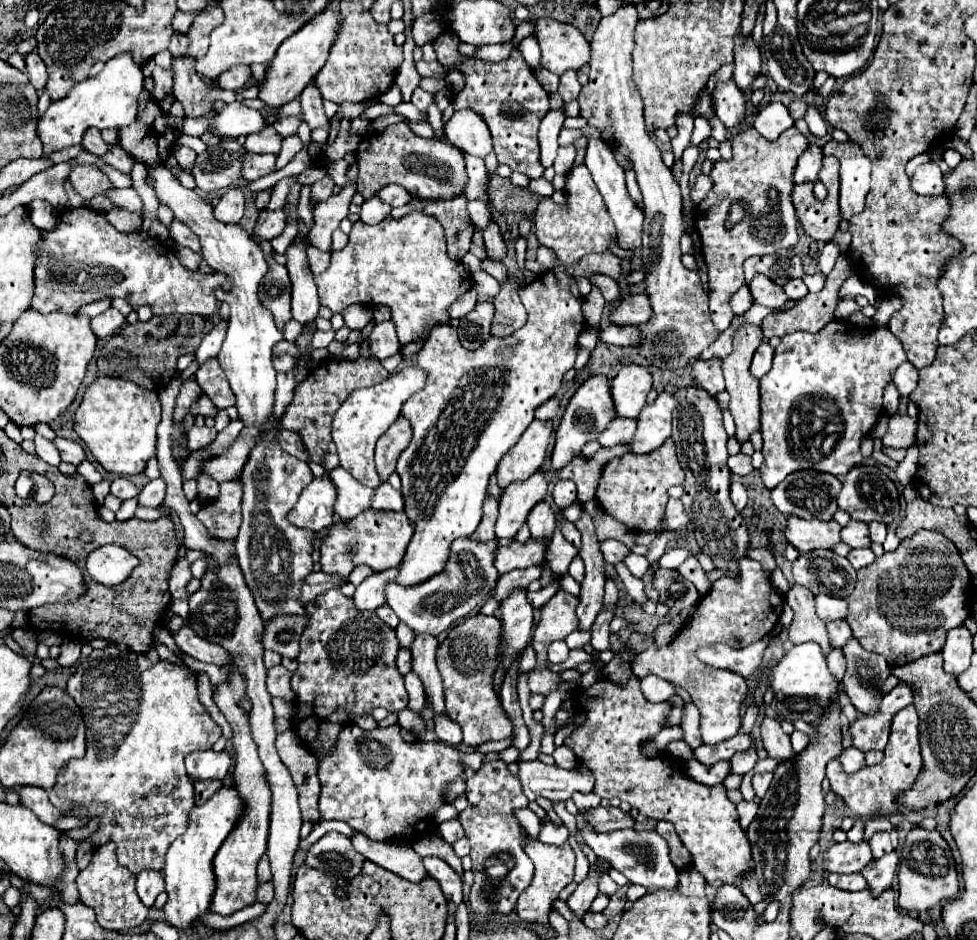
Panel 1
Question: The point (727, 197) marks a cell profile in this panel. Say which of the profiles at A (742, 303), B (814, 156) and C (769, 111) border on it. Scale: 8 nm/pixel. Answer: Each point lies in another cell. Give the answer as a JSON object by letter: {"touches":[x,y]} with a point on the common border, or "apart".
{"A":{"touches":[732,296]},"B":{"touches":[796,163]},"C":{"touches":[768,138]}}

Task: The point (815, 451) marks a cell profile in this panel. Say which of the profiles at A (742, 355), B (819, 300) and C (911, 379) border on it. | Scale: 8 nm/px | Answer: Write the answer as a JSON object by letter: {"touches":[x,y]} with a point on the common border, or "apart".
{"A":{"touches":[759,404]},"B":{"touches":[808,330]},"C":{"touches":[897,369]}}

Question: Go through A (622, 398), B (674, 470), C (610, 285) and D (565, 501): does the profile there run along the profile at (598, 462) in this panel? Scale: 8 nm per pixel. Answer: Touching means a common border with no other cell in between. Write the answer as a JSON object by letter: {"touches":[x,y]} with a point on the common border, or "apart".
{"A":"apart","B":{"touches":[603,467]},"C":"apart","D":{"touches":[575,486]}}

